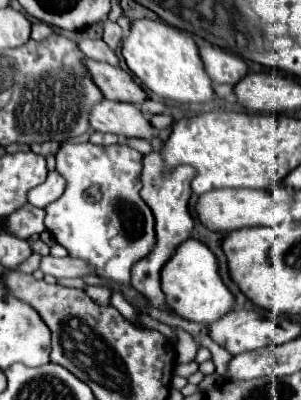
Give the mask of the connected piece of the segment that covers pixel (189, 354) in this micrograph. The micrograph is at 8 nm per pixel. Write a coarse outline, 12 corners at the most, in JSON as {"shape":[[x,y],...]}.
{"shape":[[176,327],[176,361],[190,363],[196,355],[192,335]]}

